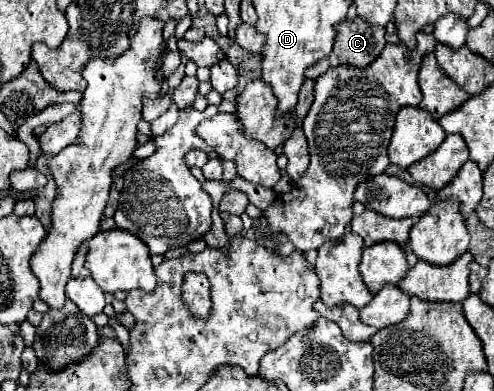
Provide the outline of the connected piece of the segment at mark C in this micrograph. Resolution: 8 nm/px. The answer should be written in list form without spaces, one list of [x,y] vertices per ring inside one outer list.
[[[355,17],[353,21],[343,21],[337,27],[337,37],[331,55],[311,65],[307,69],[307,77],[317,79],[339,65],[363,69],[381,55],[385,45],[385,27],[369,25],[361,17]]]

